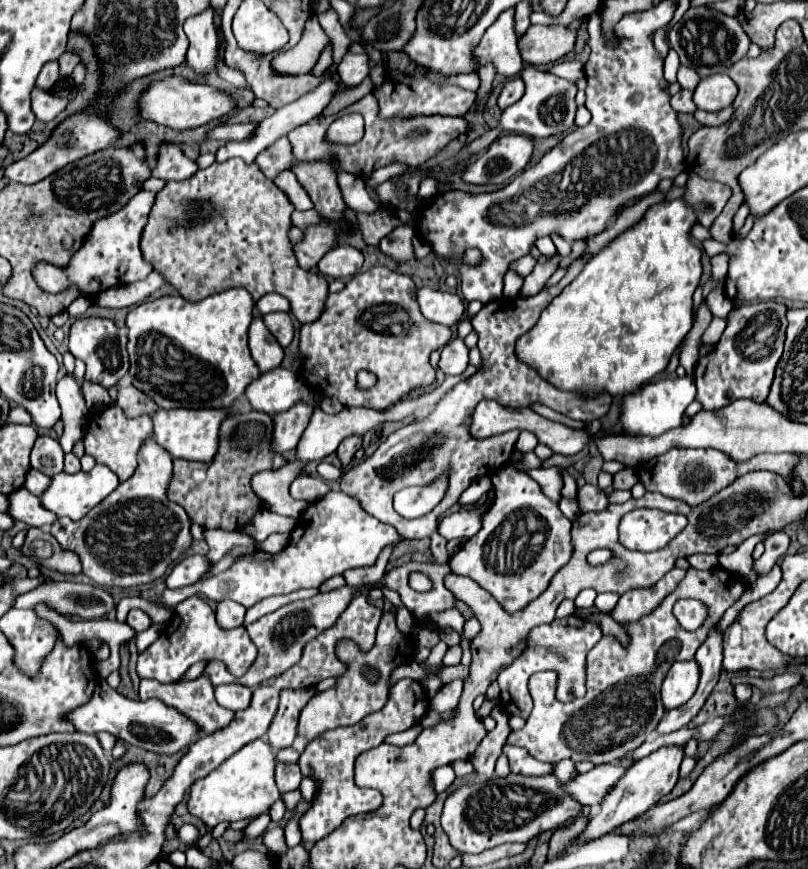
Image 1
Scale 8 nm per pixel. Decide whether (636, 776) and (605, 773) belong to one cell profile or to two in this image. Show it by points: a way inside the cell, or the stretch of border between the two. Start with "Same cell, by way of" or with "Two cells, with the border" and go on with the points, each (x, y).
Two cells, with the border (591, 814), (597, 813), (604, 798), (608, 796), (627, 770)

